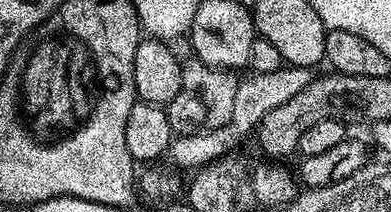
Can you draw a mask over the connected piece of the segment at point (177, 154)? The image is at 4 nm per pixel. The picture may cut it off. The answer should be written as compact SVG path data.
M281 65L274 73L252 73L249 79L239 84L234 97L234 113L226 125L222 125L213 131L203 131L197 135L181 135L173 138L172 146L169 147L167 158L173 159L180 167L192 167L199 169L208 163L215 163L222 156L235 152L236 147L244 138L253 134L254 128L270 109L278 109L278 105L286 105L290 97L295 97L310 85L314 78L313 72L307 67L289 67Z

